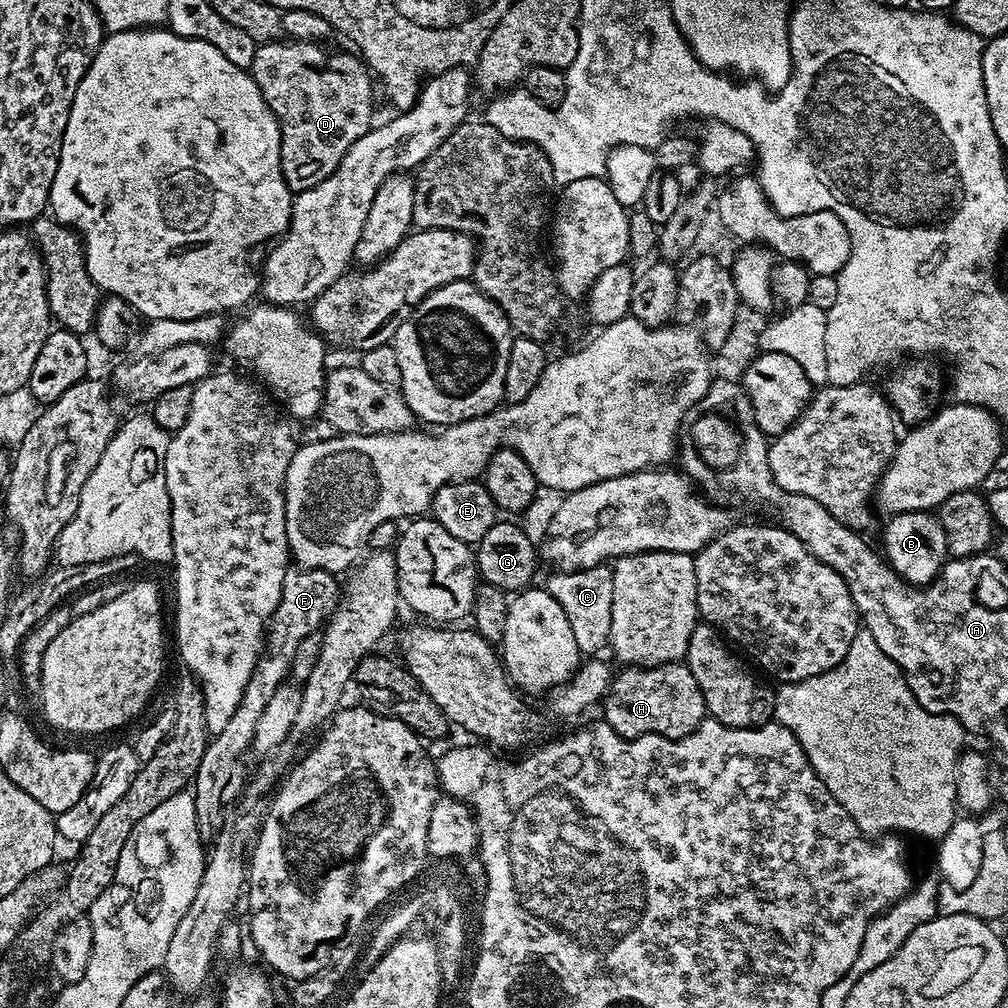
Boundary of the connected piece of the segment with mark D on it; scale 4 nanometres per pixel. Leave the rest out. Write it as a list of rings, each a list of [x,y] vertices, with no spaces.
[[[283,39],[271,44],[259,45],[254,54],[250,69],[266,106],[276,115],[280,127],[280,165],[286,186],[293,194],[299,194],[318,186],[346,158],[346,150],[362,138],[373,127],[372,120],[372,80],[373,73],[359,55],[351,51],[340,52],[336,56],[336,65],[328,64],[328,56],[319,43],[285,42]]]

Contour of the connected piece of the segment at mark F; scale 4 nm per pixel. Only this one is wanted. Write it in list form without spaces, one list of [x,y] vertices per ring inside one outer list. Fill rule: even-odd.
[[[290,566],[286,570],[286,578],[282,582],[282,598],[274,614],[266,622],[264,647],[254,666],[254,674],[250,674],[250,682],[246,682],[246,690],[242,690],[238,710],[234,710],[234,715],[230,717],[230,722],[226,722],[222,732],[209,739],[202,754],[202,762],[198,762],[194,781],[194,806],[201,841],[211,841],[225,827],[224,811],[239,801],[246,787],[244,755],[249,755],[254,742],[258,718],[262,718],[266,706],[270,706],[274,690],[278,690],[278,686],[289,679],[299,644],[306,638],[317,635],[336,610],[342,594],[341,581],[339,583],[336,580],[339,579],[333,573],[320,568]]]

